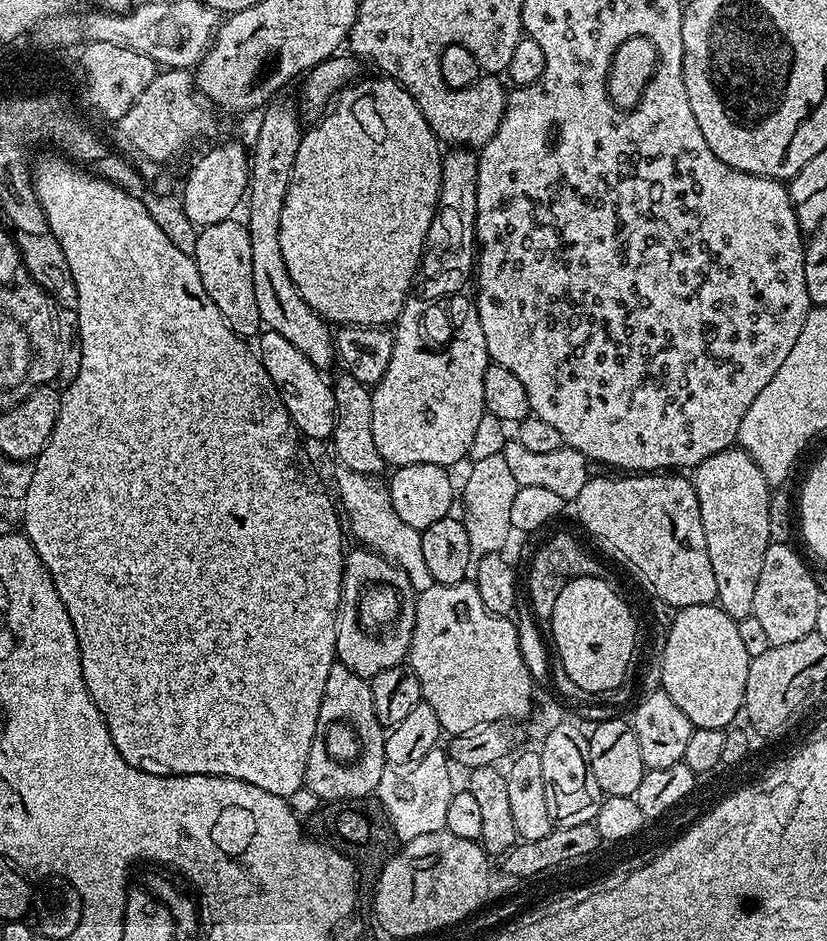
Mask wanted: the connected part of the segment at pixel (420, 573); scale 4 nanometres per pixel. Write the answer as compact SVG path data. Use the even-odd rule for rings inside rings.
M342 463L332 470L327 479L330 481L335 499L346 517L347 527L350 532L350 527L352 527L353 534L360 539L357 541L363 547L371 548L378 555L386 557L397 568L401 568L416 593L430 590L432 579L430 578L430 569L426 567L426 561L422 555L421 529L406 526L406 522L402 522L402 518L398 518L387 487L376 481L379 479L363 472L350 470ZM334 487L336 487L336 492Z

